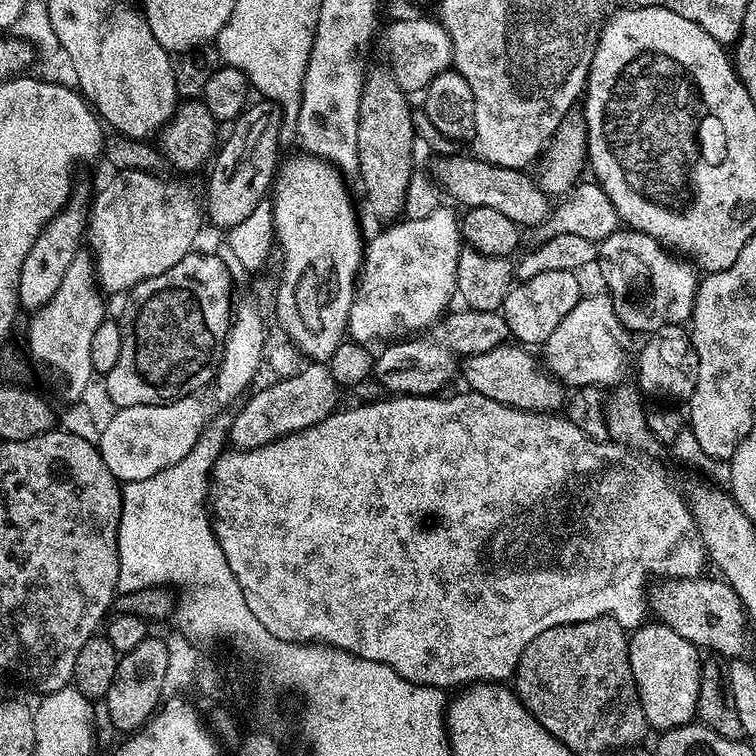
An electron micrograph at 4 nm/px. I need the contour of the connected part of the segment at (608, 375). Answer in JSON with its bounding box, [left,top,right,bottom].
[542,295,630,390]

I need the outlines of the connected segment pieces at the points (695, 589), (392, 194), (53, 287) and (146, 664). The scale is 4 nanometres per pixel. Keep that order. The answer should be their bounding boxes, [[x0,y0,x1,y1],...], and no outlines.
[[646,578,750,658],[358,66,417,222],[18,195,90,313],[102,638,167,734]]

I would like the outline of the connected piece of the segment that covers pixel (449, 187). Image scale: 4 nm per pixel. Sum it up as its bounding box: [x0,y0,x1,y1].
[436,154,550,230]

